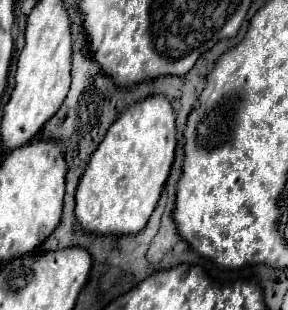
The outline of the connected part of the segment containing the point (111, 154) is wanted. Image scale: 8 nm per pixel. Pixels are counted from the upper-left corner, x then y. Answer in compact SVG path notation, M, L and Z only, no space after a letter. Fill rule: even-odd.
M148 96L128 106L108 128L76 190L76 218L94 234L136 234L156 208L176 148L176 114L168 98Z

